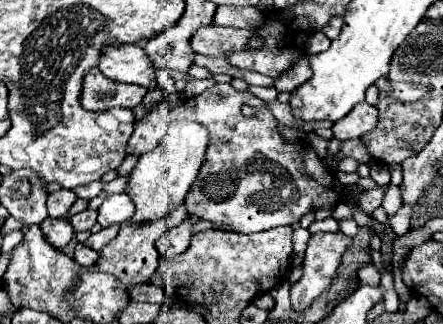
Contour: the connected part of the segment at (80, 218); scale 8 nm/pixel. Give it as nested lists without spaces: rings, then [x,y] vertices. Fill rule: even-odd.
[[[91,208],[79,212],[79,214],[75,214],[75,216],[71,218],[71,224],[73,224],[73,228],[75,228],[77,232],[81,232],[81,230],[91,230],[95,222],[97,222],[97,210],[91,210]]]

